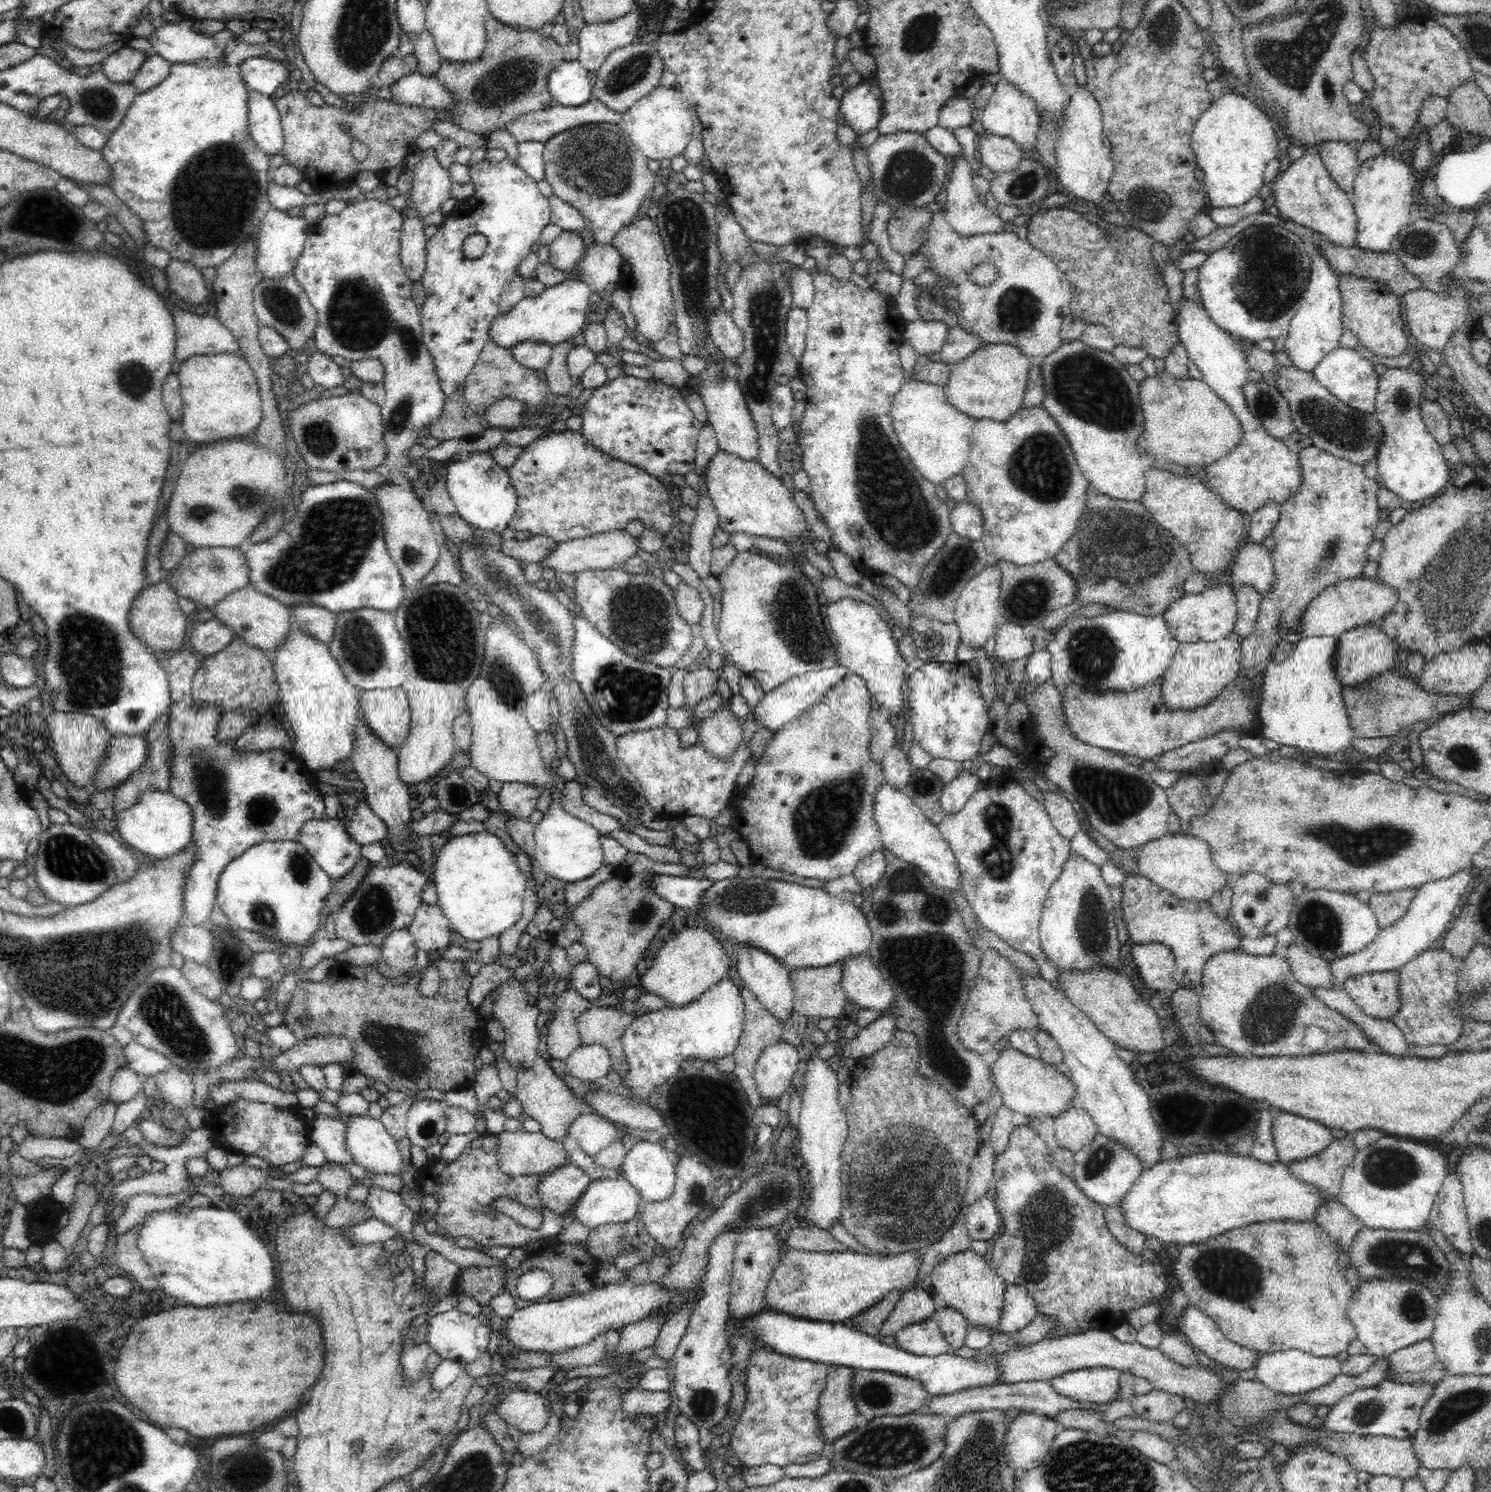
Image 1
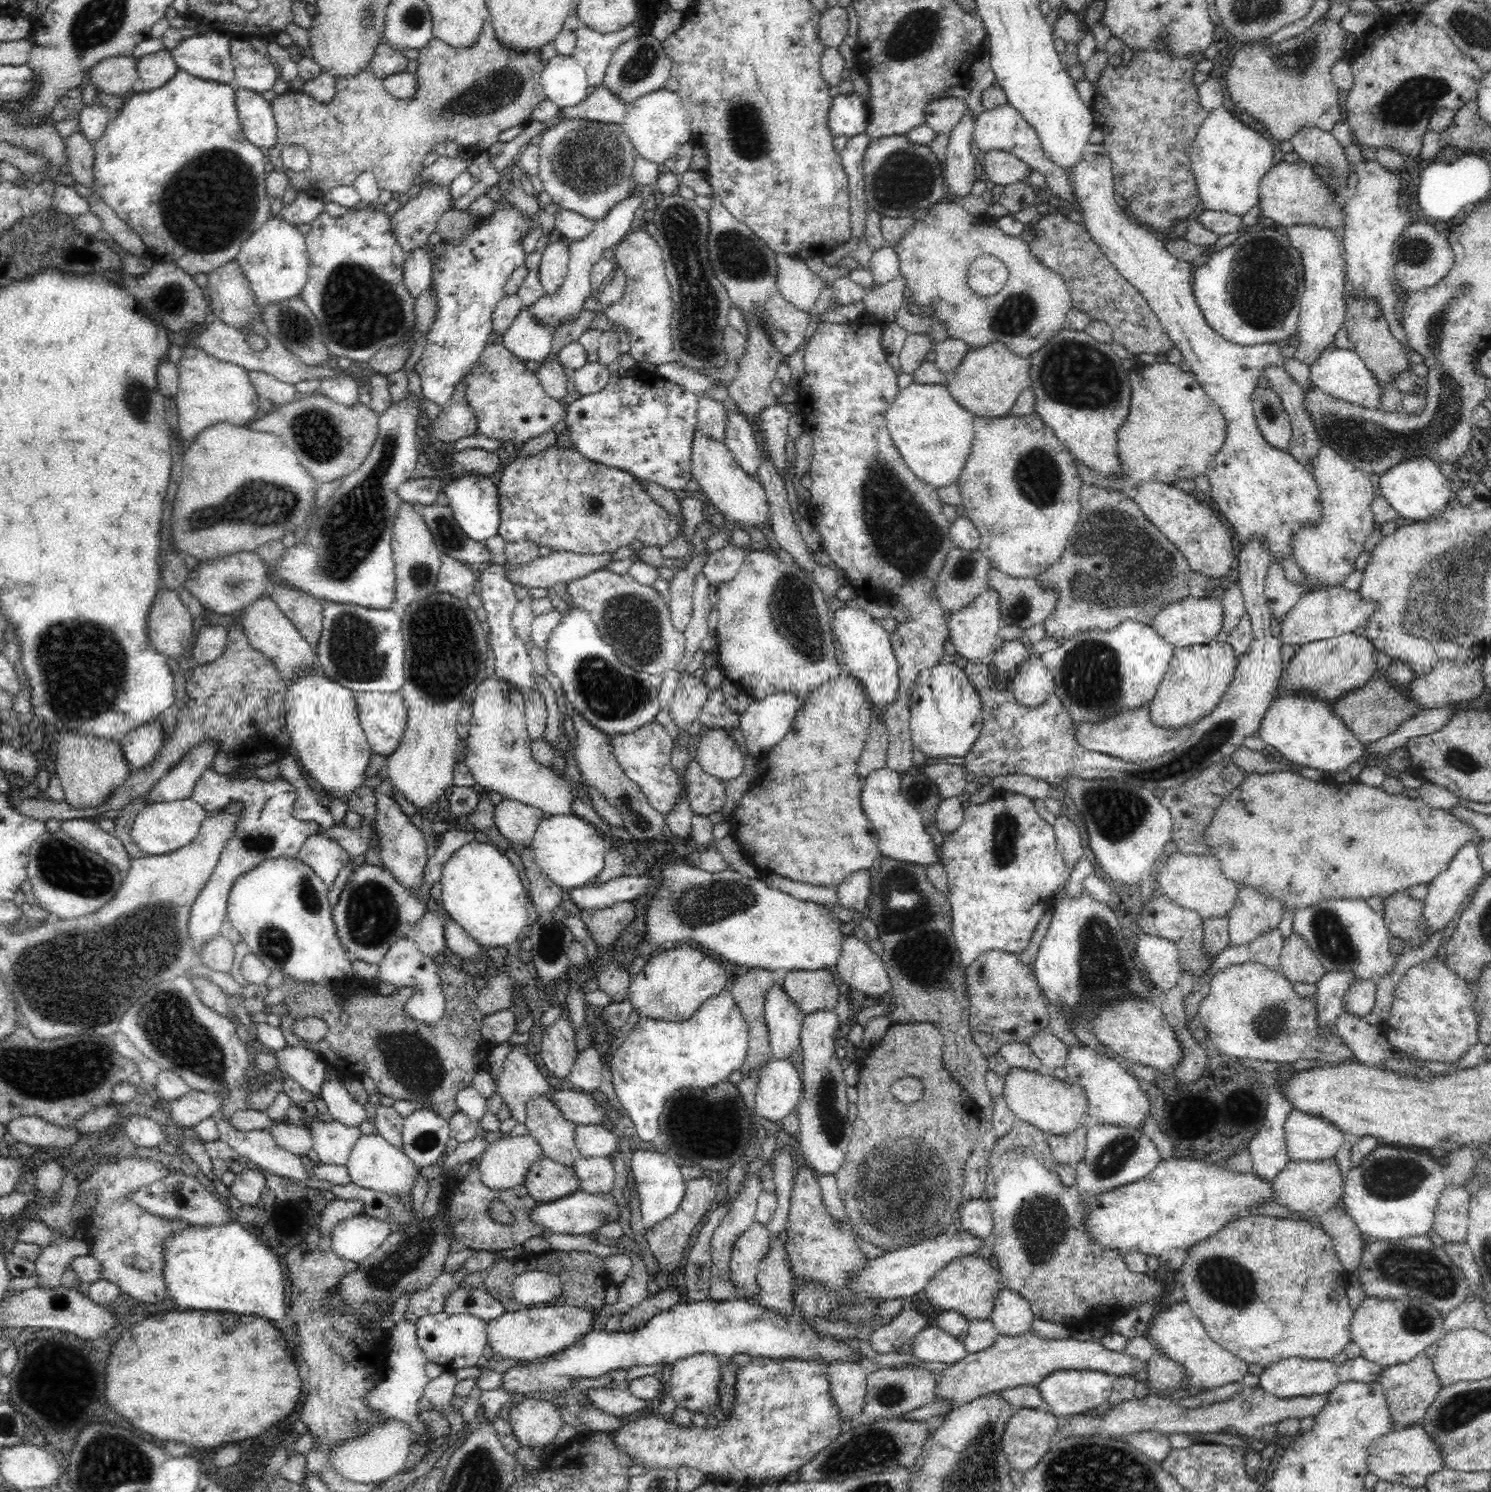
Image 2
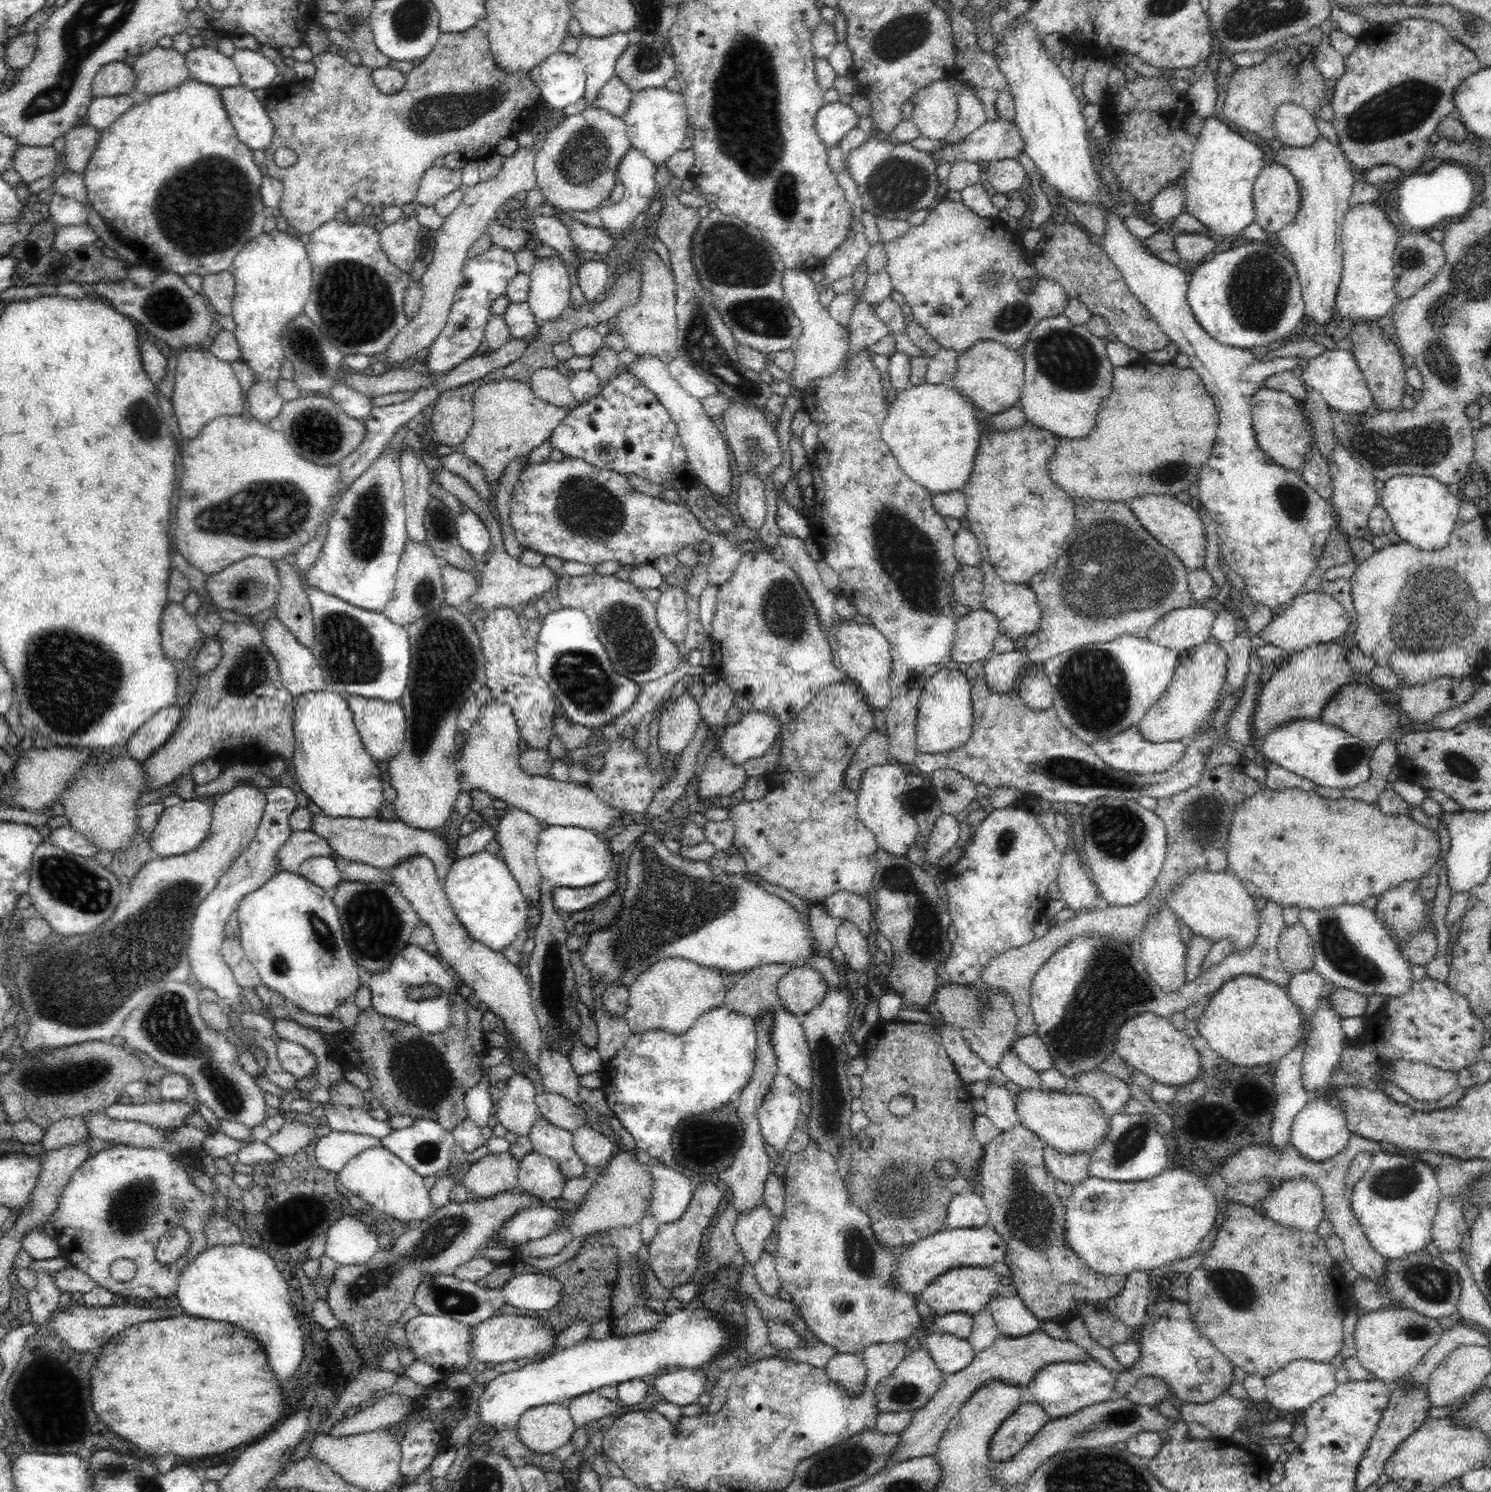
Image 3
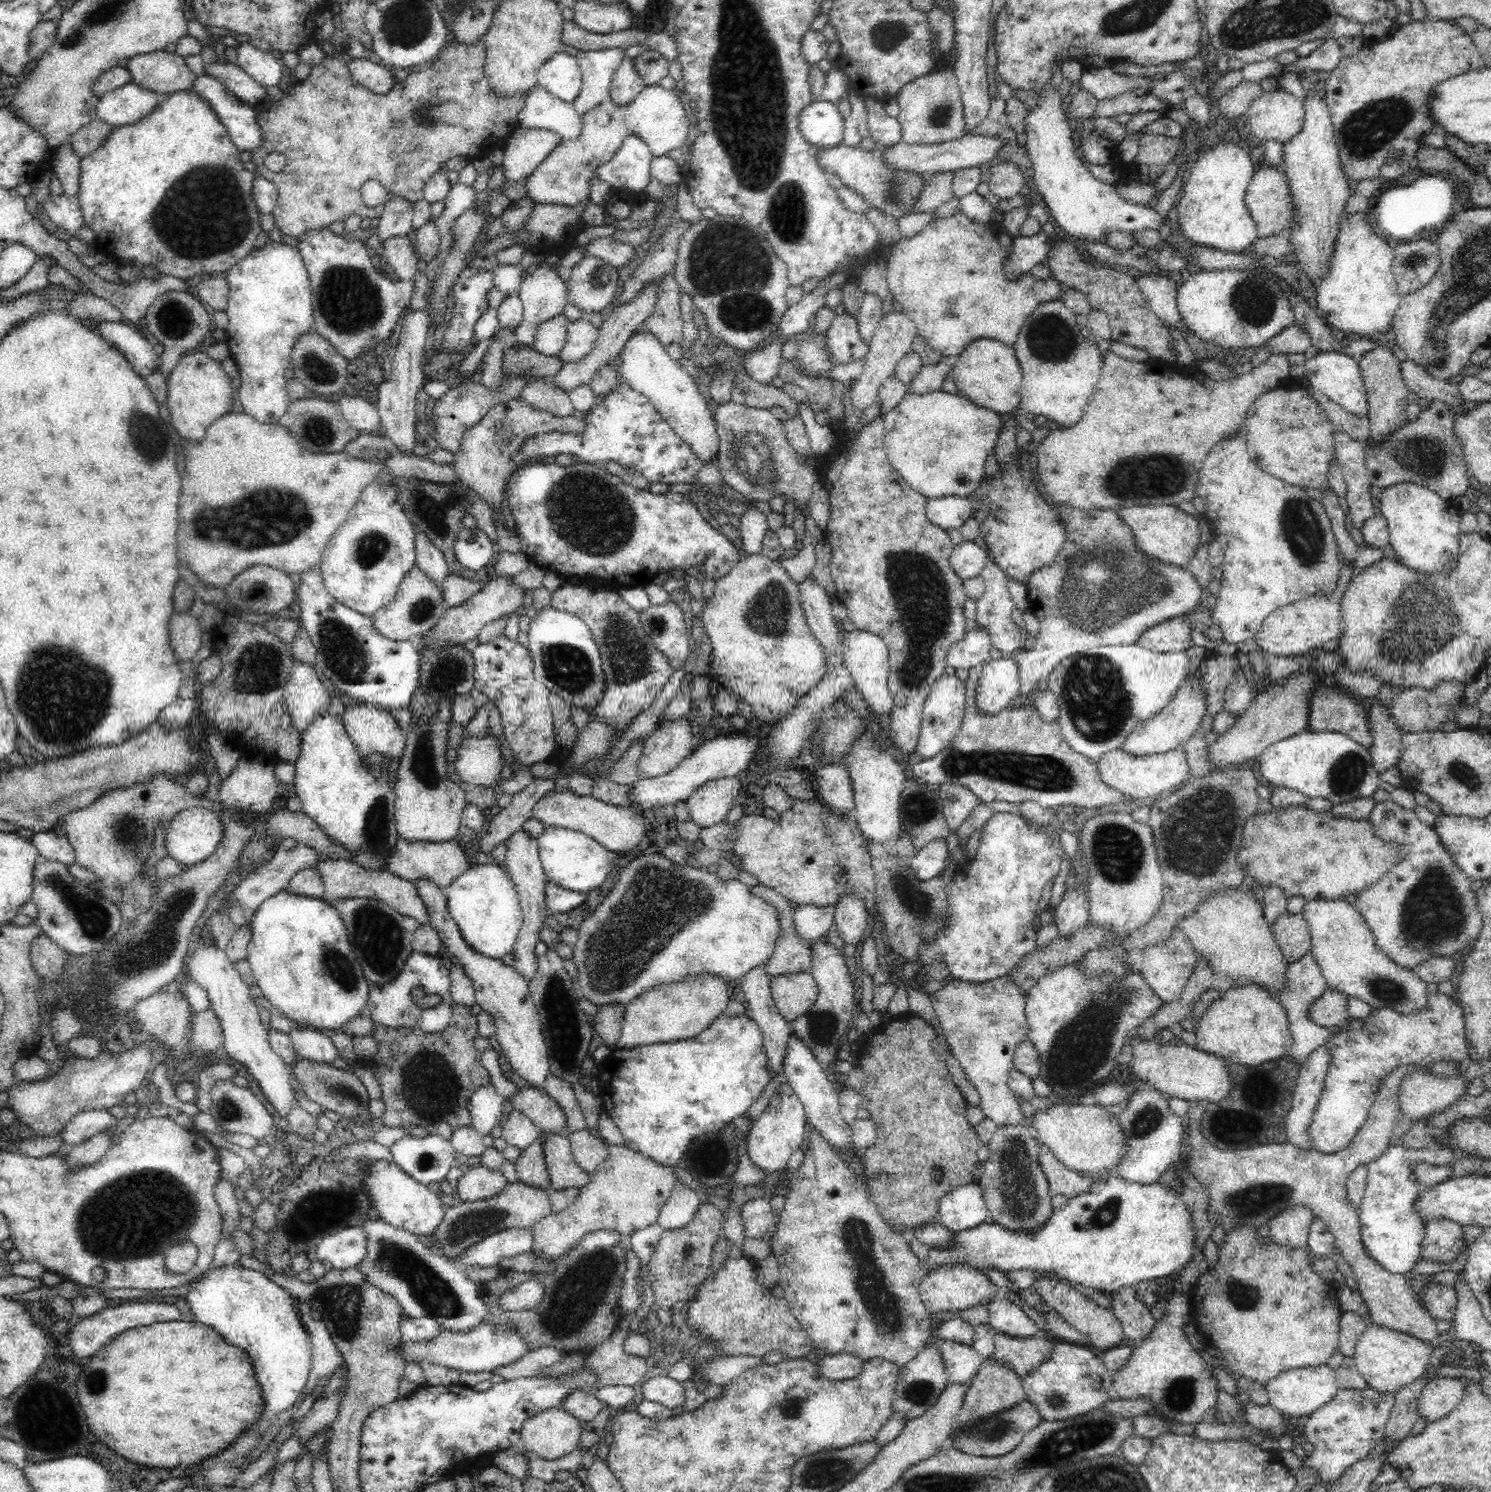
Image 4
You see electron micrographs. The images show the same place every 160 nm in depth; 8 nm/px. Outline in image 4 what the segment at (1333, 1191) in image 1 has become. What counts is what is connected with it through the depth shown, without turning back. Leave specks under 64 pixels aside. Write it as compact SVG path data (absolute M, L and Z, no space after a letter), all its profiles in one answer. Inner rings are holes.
M1302 1205L1279 1212L1268 1223L1270 1241L1281 1248L1305 1249L1314 1217L1314 1213Z

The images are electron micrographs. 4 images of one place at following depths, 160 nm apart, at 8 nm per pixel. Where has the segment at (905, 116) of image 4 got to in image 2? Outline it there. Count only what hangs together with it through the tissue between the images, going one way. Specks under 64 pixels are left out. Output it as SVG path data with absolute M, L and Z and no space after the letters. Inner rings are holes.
M939 97L930 100L924 108L924 124L938 135L950 133L962 118L966 101L960 98Z

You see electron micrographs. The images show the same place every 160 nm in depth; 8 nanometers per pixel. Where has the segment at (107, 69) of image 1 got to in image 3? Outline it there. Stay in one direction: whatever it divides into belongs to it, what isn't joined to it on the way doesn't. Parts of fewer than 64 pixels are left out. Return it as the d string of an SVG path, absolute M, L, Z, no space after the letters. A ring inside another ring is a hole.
M111 62L104 65L92 81L94 97L105 97L132 93L135 76L131 65L122 62Z

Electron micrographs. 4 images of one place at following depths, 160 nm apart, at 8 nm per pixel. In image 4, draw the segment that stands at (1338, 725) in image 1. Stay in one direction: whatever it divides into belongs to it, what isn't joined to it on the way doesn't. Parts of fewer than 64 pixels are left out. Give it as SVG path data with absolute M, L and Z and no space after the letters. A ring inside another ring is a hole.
M1300 731L1300 734L1268 746L1259 759L1260 774L1270 787L1296 790L1306 799L1324 798L1332 807L1372 797L1381 783L1369 750L1340 733Z

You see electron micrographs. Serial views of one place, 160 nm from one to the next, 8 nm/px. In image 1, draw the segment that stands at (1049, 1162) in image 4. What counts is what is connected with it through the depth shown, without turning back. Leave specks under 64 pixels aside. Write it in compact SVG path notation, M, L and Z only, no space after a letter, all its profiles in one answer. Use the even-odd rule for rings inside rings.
M1077 1104L1054 1120L1054 1131L1058 1147L1071 1154L1083 1150L1099 1134L1092 1118Z

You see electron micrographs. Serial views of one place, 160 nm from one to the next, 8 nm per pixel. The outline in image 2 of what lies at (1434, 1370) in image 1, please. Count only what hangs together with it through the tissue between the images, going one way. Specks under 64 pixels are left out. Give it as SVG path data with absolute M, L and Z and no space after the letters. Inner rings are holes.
M1420 1353L1408 1364L1384 1369L1378 1380L1386 1397L1386 1405L1388 1405L1388 1413L1390 1413L1390 1425L1394 1427L1394 1430L1408 1428L1420 1422L1425 1417L1428 1407L1436 1400L1441 1389L1438 1377L1434 1373L1433 1359L1426 1357L1424 1353Z

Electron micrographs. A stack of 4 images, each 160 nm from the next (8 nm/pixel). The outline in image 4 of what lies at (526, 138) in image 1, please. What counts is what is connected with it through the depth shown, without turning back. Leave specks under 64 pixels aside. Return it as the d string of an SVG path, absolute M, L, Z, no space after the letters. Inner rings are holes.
M624 57L622 62L616 68L611 85L611 99L620 106L626 106L632 102L636 95L646 88L646 83L643 78L640 78L633 62L634 58Z

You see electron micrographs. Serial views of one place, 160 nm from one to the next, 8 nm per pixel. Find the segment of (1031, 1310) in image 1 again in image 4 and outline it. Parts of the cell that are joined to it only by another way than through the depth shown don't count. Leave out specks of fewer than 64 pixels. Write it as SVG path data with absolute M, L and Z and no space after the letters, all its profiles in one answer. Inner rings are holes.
M1001 1295L986 1304L989 1325L995 1331L1012 1335L1016 1338L1036 1338L1040 1330L1034 1321L1022 1311L1021 1305Z

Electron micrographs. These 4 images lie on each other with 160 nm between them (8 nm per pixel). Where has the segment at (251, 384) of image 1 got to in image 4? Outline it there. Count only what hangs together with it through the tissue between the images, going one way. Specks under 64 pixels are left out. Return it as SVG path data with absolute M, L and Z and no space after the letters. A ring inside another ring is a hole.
M206 353L184 354L170 376L166 376L166 405L170 411L172 424L182 438L202 440L207 428L216 420L230 413L232 408L232 385L224 373L220 362L210 358Z

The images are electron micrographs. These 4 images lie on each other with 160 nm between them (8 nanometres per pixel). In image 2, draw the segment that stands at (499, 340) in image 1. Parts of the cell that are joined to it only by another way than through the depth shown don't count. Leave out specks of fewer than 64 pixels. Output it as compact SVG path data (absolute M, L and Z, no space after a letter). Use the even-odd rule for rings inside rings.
M635 186L633 192L627 195L618 205L615 205L604 218L598 220L594 225L594 230L579 241L568 242L569 264L566 280L561 287L551 296L544 295L534 304L529 305L529 311L534 318L537 318L544 326L554 328L558 322L568 322L572 320L580 310L582 304L588 296L592 296L592 287L590 287L589 275L591 274L594 264L601 260L602 251L606 248L613 248L623 240L634 222L634 214L637 209L644 208L648 189L644 186Z

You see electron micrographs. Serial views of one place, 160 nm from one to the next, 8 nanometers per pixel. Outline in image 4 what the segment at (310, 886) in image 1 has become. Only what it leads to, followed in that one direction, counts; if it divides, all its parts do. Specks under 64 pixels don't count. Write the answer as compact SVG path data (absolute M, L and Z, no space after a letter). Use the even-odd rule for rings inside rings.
M278 892L266 899L255 911L250 919L252 929L252 938L250 939L247 952L247 961L250 965L255 984L258 984L262 996L266 998L274 1008L278 1008L286 1018L290 1018L295 1024L299 1024L304 1029L322 1030L341 1030L350 1022L352 1018L356 1018L363 1014L363 1010L368 1002L370 984L364 976L363 970L360 968L359 962L356 960L355 954L351 950L351 942L347 937L347 930L338 914L334 905L324 903L322 899L307 898L306 895L296 895L288 892Z

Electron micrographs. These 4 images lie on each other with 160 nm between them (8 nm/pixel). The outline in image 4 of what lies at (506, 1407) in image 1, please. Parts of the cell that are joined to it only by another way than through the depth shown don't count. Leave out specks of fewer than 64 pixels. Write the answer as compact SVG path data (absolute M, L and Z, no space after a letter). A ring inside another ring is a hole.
M560 1407L543 1410L523 1424L520 1446L544 1460L562 1458L579 1445L580 1423Z

